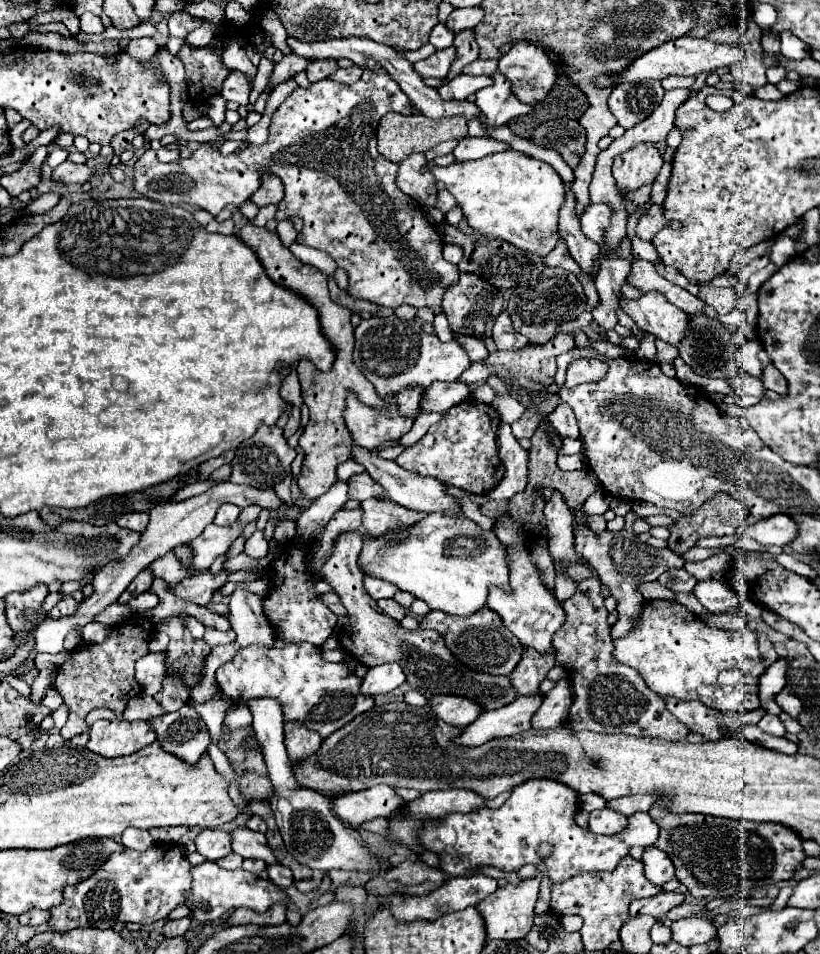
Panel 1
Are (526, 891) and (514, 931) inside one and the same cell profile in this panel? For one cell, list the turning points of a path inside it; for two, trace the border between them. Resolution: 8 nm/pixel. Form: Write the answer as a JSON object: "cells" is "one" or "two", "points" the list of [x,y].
{"cells":"one","points":[[502,919]]}

